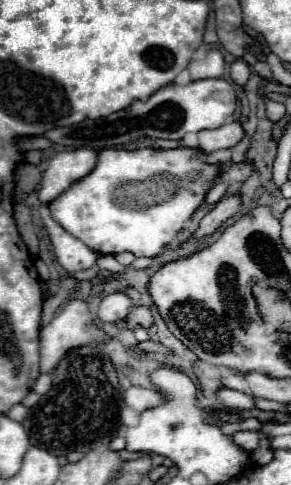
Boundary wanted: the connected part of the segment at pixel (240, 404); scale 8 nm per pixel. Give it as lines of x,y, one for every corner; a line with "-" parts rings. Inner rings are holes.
221,388
219,390
219,396
217,396
217,402
221,406
227,406
227,408
235,408
235,410
249,410
253,408
253,396
251,394
243,394
243,392
237,392
237,390
229,390
229,388

